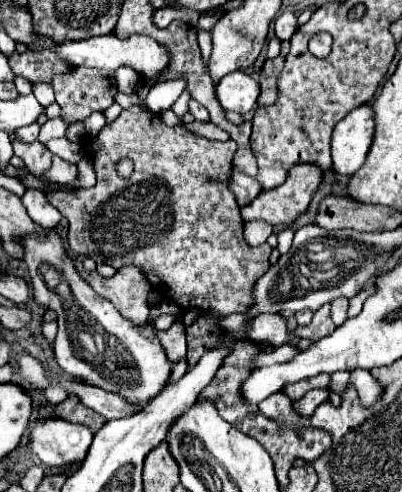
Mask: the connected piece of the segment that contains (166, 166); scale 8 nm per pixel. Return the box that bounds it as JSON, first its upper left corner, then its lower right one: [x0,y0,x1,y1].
[46,107,272,371]

